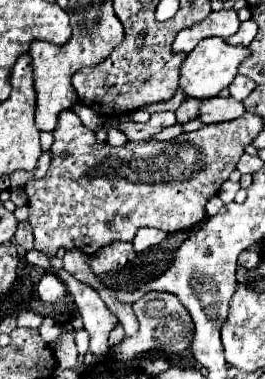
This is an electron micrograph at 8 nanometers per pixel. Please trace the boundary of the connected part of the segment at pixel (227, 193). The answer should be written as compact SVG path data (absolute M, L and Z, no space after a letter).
M226 181L218 193L218 197L224 201L224 203L232 203L234 201L234 195L238 193L240 189L240 183L232 183L232 181Z

